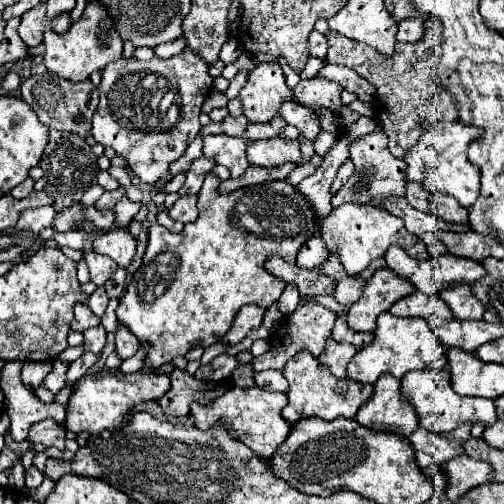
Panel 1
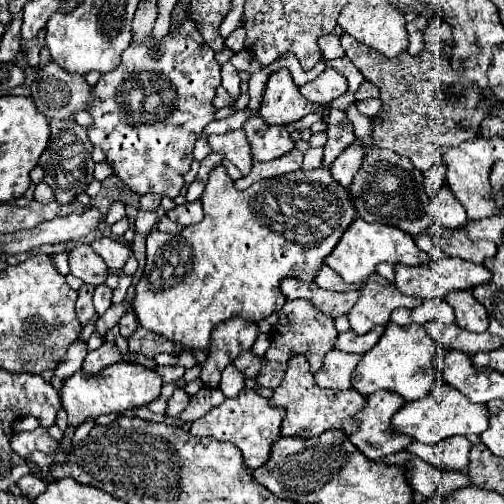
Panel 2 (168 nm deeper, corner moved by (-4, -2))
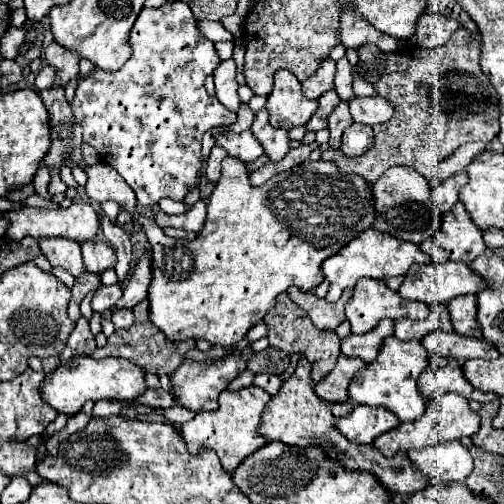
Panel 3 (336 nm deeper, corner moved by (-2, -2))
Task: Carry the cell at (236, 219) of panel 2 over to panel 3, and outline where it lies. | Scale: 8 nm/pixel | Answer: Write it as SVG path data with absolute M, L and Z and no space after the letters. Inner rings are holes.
M224 158L222 160L222 176L220 180L216 182L210 198L208 198L208 220L204 224L204 228L198 232L198 236L194 240L188 240L188 238L170 238L162 232L162 228L150 220L144 222L144 228L146 228L146 236L148 236L148 242L150 242L150 250L152 250L152 280L150 280L150 286L148 286L148 302L150 302L150 320L166 334L168 340L188 340L188 338L194 338L194 340L208 340L212 346L232 346L236 342L240 342L246 332L258 322L262 320L262 316L272 310L276 306L276 298L278 294L286 292L290 286L296 286L304 292L308 290L314 290L322 280L324 280L324 274L320 270L320 264L336 254L342 246L346 246L354 236L358 236L362 230L370 228L372 226L372 220L374 220L374 208L372 208L372 194L370 194L370 184L366 184L364 178L356 176L356 174L340 174L340 170L332 164L332 162L304 162L304 164L298 164L282 174L278 174L276 178L270 178L268 182L264 182L262 186L254 188L248 184L248 172L246 172L246 166L244 162L238 162L238 160L232 160L232 158Z

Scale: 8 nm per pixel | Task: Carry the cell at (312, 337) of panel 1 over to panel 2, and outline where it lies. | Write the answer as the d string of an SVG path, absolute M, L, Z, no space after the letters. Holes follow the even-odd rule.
M286 300L286 304L282 306L282 310L278 312L278 322L276 322L276 326L272 330L272 336L270 336L272 344L270 344L268 352L264 354L266 366L258 374L256 382L260 386L266 386L266 388L274 390L280 384L282 374L288 368L288 360L294 354L304 354L308 358L310 372L316 374L322 368L324 356L334 348L336 336L338 336L338 332L334 328L334 320L330 316L318 312L308 300Z

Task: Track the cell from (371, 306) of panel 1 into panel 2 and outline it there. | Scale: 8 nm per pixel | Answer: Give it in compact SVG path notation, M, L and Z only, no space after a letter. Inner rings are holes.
M370 274L360 290L360 298L348 312L350 326L356 334L366 334L374 326L386 326L392 310L396 308L418 308L422 300L404 296L394 284L380 274Z

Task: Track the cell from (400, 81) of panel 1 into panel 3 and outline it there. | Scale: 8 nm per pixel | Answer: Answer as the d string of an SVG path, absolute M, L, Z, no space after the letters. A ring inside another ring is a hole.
M458 28L452 38L432 50L422 48L400 48L396 52L382 52L376 44L362 44L358 46L358 58L360 64L368 66L368 70L360 68L360 74L376 88L376 92L384 98L388 98L394 104L394 116L384 124L374 124L374 144L370 150L360 158L346 158L340 150L324 150L322 160L334 162L340 172L352 172L360 174L364 180L374 182L380 178L390 166L410 166L416 172L420 172L426 180L430 180L436 174L436 168L440 160L450 156L460 144L464 142L492 142L498 126L500 108L496 108L496 92L492 92L492 86L488 80L484 80L484 72L480 72L480 46L472 32L466 28Z

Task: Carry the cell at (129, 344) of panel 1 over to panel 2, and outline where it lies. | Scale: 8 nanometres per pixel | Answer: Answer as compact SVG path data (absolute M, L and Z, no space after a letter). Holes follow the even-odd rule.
M134 312L124 314L124 316L122 316L122 320L118 322L118 326L120 326L120 334L122 334L124 338L128 338L128 336L138 328L138 320L136 320Z

